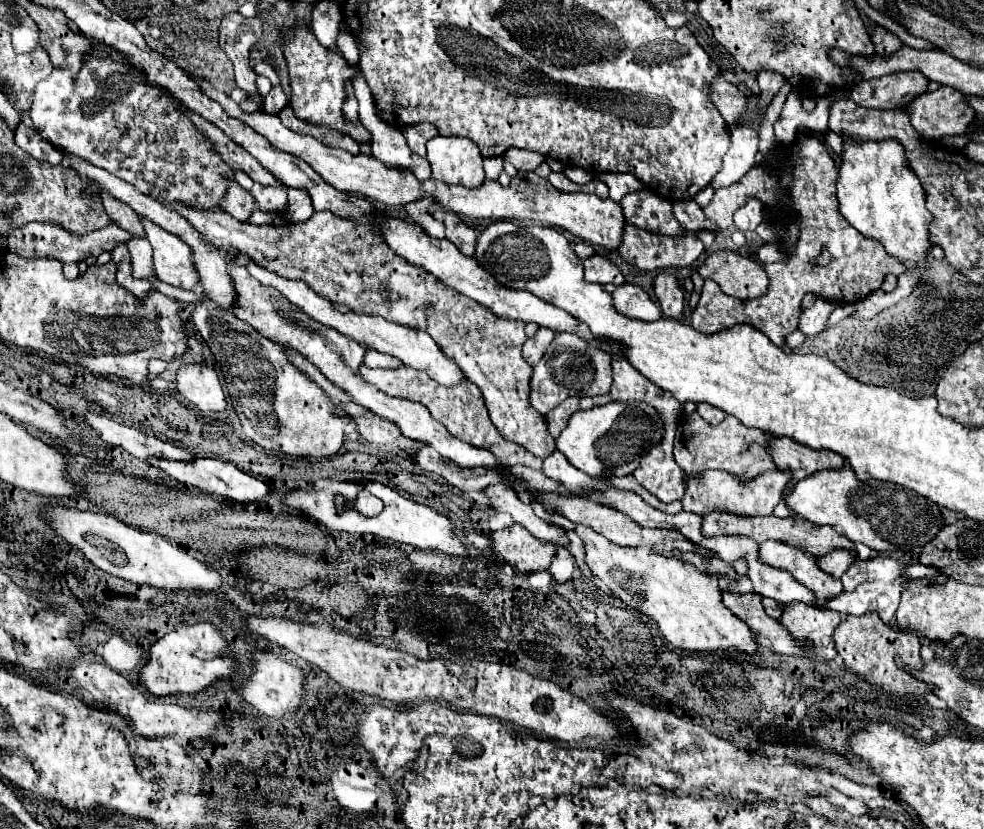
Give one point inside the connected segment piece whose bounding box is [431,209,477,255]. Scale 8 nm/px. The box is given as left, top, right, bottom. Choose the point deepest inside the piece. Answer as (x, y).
(463, 236)

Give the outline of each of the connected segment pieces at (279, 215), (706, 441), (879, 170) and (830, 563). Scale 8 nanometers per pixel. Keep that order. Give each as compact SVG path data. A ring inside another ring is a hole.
M289 189L289 197L287 197L287 207L285 211L271 211L271 213L263 213L259 209L255 209L255 213L251 215L251 223L263 225L263 223L277 223L277 221L289 221L289 223L303 223L313 215L313 205L311 199L307 197L307 191L303 189Z
M693 411L691 415L683 415L677 425L673 453L679 467L683 467L693 477L699 477L703 471L717 469L733 473L739 481L749 483L757 475L777 469L767 449L767 433L763 433L761 429L747 429L739 423L737 417L731 415L727 415L719 425L709 425L699 417L697 411Z
M841 135L841 137L843 137L843 153L841 153L841 165L837 177L837 199L839 199L841 215L859 233L879 241L887 249L887 253L893 253L909 269L915 269L921 261L927 259L927 249L931 249L929 229L927 229L927 223L931 221L931 213L925 207L925 191L921 187L921 181L905 157L905 147L895 139L859 143L849 135Z
M837 551L837 553L829 553L827 557L821 557L821 559L817 561L817 565L819 565L821 571L825 571L825 573L837 577L837 579L841 579L841 575L847 571L847 567L849 567L853 561L855 561L855 557L851 557L849 553Z

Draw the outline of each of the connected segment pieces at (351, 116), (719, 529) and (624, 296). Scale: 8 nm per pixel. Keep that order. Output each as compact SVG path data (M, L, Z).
M347 83L347 101L345 101L345 107L343 107L343 113L347 115L349 121L359 121L359 115L357 115L357 99L355 99L355 93L353 93L353 85Z
M714 514L703 517L701 523L701 533L703 537L717 537L717 535L727 535L727 521L714 521Z
M619 285L615 287L611 297L615 311L625 317L639 321L655 321L661 317L661 311L655 301L637 285Z

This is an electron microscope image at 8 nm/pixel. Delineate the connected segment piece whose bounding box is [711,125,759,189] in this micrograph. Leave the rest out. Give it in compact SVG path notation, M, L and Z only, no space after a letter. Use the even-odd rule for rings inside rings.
M735 127L731 131L731 149L723 157L723 169L719 175L711 181L713 189L733 185L743 177L753 165L755 165L755 155L757 155L757 145L759 145L759 133L753 131L751 127Z

